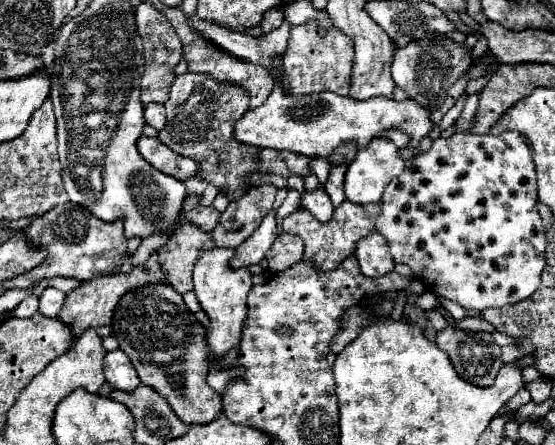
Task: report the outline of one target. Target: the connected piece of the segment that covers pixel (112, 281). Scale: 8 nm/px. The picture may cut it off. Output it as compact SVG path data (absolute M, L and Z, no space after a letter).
M153 252L145 264L133 266L131 272L127 272L127 274L117 272L117 274L109 274L109 276L97 276L89 282L81 282L79 288L75 288L67 294L65 304L59 312L59 318L63 322L67 322L69 326L73 326L75 336L81 336L83 330L89 326L93 326L99 336L109 336L111 334L113 310L115 310L117 302L121 300L121 296L127 294L129 290L135 290L137 286L147 286L147 284L167 284L165 274L161 270L161 264L157 262L157 252Z

